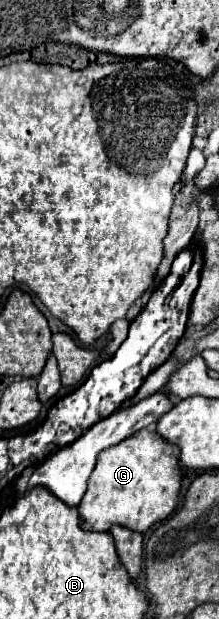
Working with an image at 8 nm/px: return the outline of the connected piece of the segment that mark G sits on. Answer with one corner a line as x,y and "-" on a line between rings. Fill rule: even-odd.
153,429
137,431
99,455
87,481
87,491
79,503
83,527
91,531
109,531
109,527
117,523
143,533
177,509
181,481
183,467
179,463
179,447
165,441

